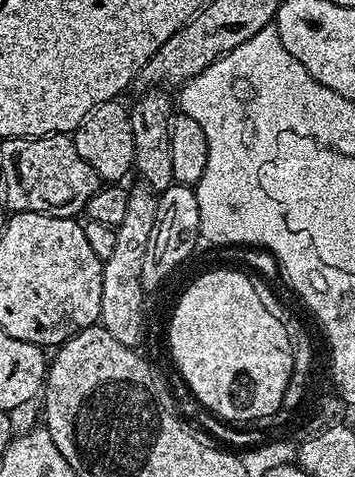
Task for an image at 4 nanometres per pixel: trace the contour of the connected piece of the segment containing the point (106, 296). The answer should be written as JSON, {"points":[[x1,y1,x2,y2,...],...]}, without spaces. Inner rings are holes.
{"points":[[137,184,129,190,127,213,123,216,123,224,115,228,115,249,111,256,103,259,103,300,101,301,100,325,104,326,119,344,136,347,142,341,137,333,140,326,140,286,137,286,138,275,143,273,141,254,144,254,145,242,157,223,158,195,144,184]]}

